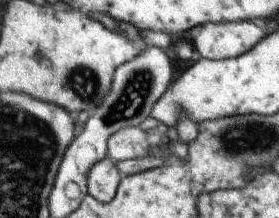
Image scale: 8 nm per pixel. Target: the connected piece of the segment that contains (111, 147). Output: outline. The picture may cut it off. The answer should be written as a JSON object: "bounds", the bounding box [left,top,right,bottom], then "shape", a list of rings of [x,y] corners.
{"bounds":[108,127,150,162],"shape":[[[141,127],[123,128],[108,142],[108,155],[116,162],[145,158],[149,156],[150,150]]]}

